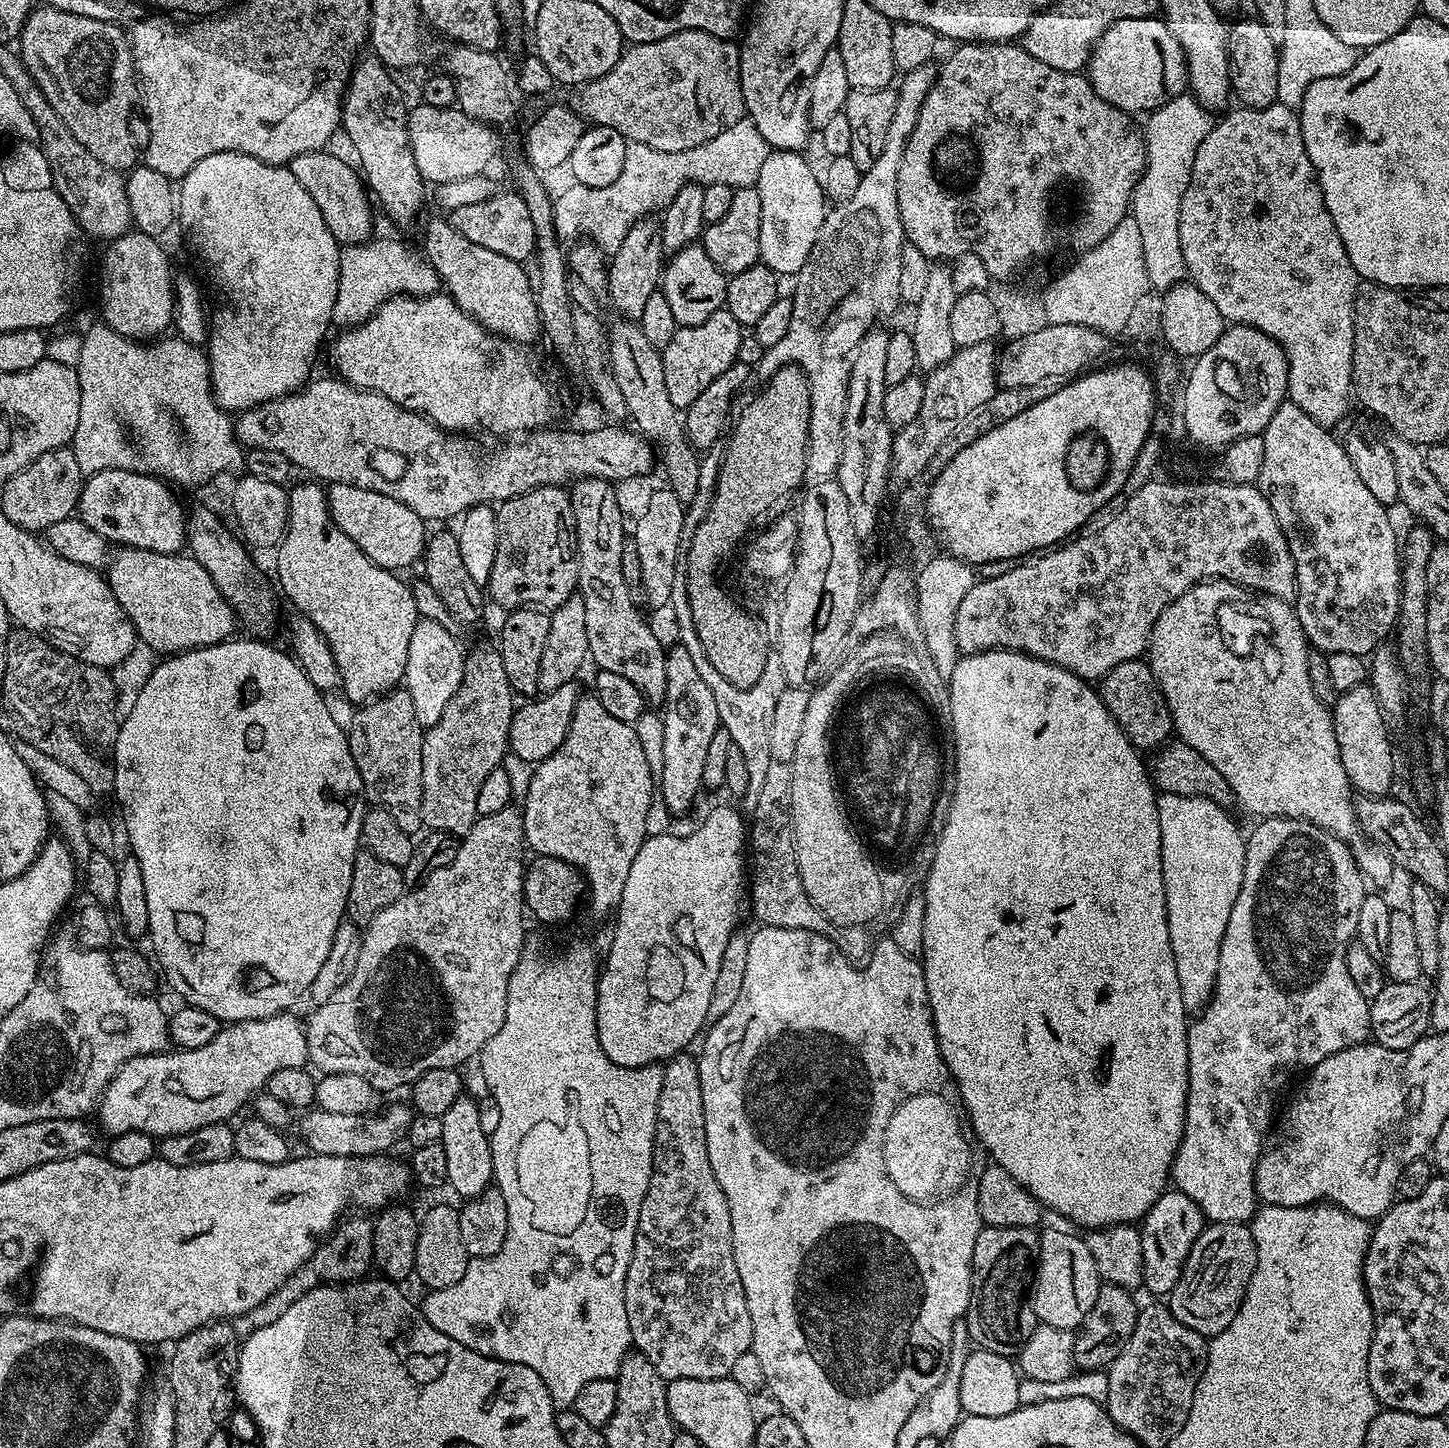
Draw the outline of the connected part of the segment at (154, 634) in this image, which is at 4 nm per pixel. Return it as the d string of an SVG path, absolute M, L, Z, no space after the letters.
M121 547L106 565L106 579L118 606L128 615L139 643L160 654L179 654L229 639L238 628L236 611L191 554L158 554L154 550Z

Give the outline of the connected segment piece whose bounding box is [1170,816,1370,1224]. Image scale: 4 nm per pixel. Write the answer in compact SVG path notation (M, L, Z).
M1269 816L1261 819L1257 824L1260 825L1252 833L1249 831L1246 836L1242 886L1238 890L1234 910L1230 910L1230 922L1226 922L1226 934L1222 938L1222 950L1218 956L1216 987L1213 988L1212 997L1208 999L1208 1003L1188 1026L1186 1118L1182 1142L1176 1151L1170 1177L1175 1191L1186 1194L1186 1198L1193 1200L1204 1211L1205 1217L1214 1224L1242 1224L1251 1221L1255 1216L1258 1207L1256 1167L1260 1156L1264 1153L1266 1141L1273 1131L1272 1115L1276 1112L1276 1103L1279 1102L1280 1095L1287 1090L1288 1083L1299 1072L1301 1074L1311 1072L1314 1066L1318 1066L1318 1062L1330 1058L1330 1054L1338 1054L1338 1050L1346 1050L1355 1044L1363 1044L1370 1036L1368 1027L1370 1001L1362 998L1362 994L1350 978L1350 969L1346 966L1346 950L1356 940L1358 910L1362 910L1362 902L1366 895L1366 889L1364 889L1366 881L1360 872L1360 867L1356 864L1354 854L1344 841L1308 820Z

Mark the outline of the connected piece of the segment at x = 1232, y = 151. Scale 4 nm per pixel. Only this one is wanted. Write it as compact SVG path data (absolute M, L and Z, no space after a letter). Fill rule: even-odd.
M1279 102L1265 108L1243 106L1234 108L1225 111L1219 117L1221 120L1217 119L1213 123L1206 138L1202 138L1202 146L1198 146L1198 154L1194 154L1194 170L1190 174L1190 186L1186 186L1186 194L1182 194L1182 210L1178 214L1178 242L1182 242L1184 270L1187 279L1206 294L1215 306L1218 306L1225 321L1257 328L1262 330L1262 334L1273 336L1278 341L1288 359L1287 399L1294 406L1298 406L1298 410L1310 414L1314 422L1332 430L1335 429L1335 424L1343 422L1344 415L1348 412L1348 403L1353 403L1354 400L1352 387L1354 306L1352 304L1356 301L1358 277L1350 262L1350 254L1346 254L1346 246L1338 234L1338 226L1334 226L1334 218L1330 218L1330 210L1326 210L1326 202L1316 171L1310 162L1310 154L1306 154L1306 142L1302 138L1302 126L1297 109L1287 108Z

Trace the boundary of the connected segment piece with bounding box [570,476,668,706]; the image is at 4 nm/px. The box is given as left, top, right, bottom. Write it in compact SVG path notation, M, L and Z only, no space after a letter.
M585 476L571 485L572 509L576 523L576 556L580 559L580 582L578 595L586 606L586 642L591 663L596 663L599 670L614 670L614 674L622 674L638 690L642 690L645 701L649 705L663 705L668 694L666 682L665 645L660 645L656 632L644 621L641 609L630 598L630 590L626 586L626 577L622 574L622 550L626 533L624 533L624 512L620 509L620 500L611 483L598 477Z

